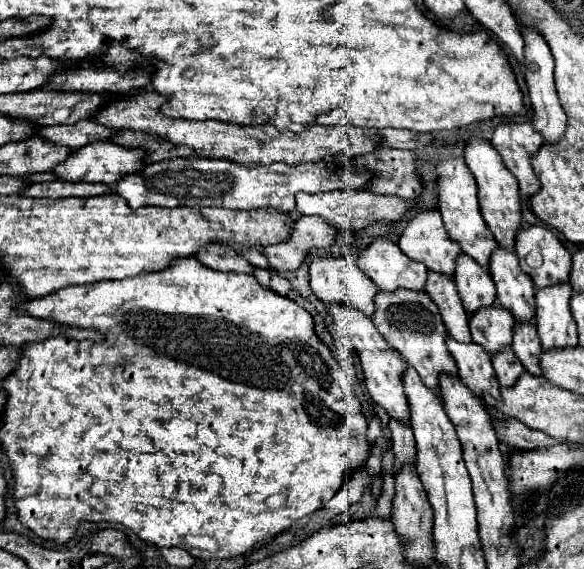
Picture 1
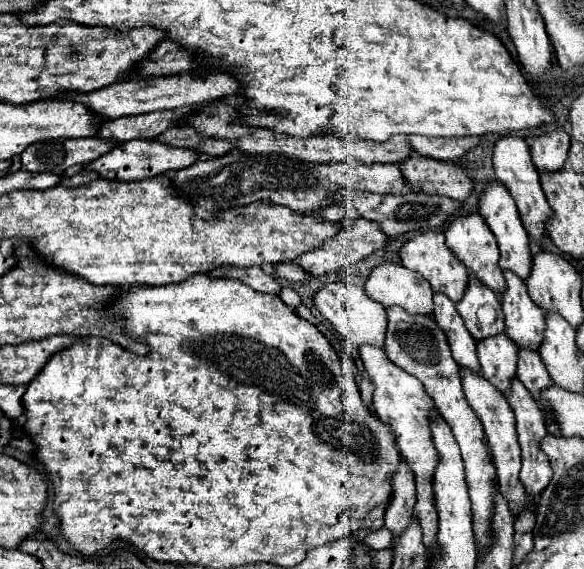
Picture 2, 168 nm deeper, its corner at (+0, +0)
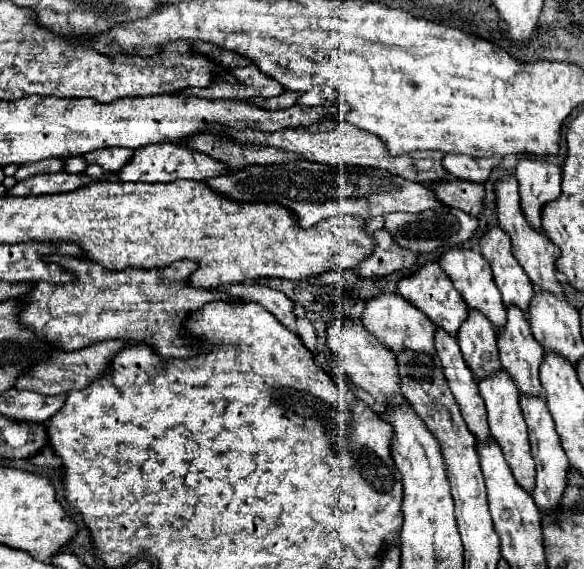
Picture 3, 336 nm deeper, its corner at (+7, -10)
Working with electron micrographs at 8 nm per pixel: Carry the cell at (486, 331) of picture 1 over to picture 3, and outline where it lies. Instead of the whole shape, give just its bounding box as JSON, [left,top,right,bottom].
[478,370,534,490]

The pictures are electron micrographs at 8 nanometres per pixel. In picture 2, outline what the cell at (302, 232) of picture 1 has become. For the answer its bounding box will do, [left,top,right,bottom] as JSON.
[295,218,389,276]

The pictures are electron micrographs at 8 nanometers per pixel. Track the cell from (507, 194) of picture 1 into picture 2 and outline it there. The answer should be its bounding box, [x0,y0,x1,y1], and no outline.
[479,180,533,280]

